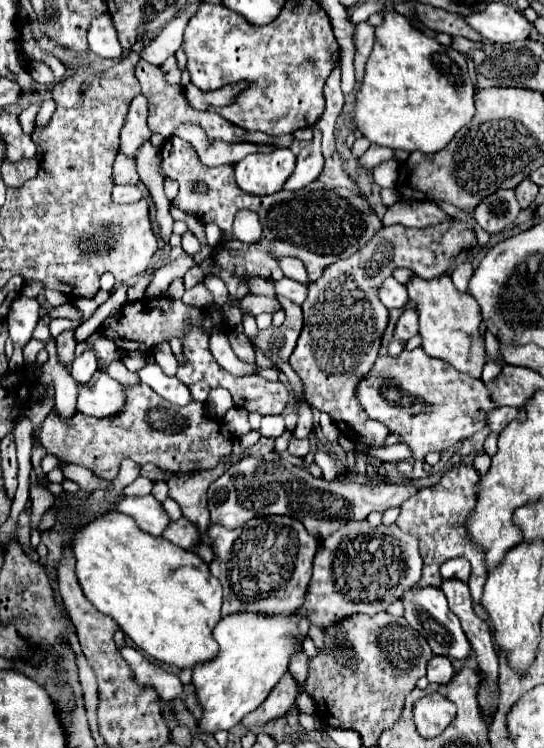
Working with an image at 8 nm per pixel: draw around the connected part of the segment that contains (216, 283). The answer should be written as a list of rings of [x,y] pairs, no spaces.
[[[216,276],[205,277],[204,286],[211,292],[216,305],[224,305],[230,301],[228,289],[221,278]]]

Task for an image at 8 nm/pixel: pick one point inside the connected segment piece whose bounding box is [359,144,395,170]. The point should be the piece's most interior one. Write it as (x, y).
(375, 155)

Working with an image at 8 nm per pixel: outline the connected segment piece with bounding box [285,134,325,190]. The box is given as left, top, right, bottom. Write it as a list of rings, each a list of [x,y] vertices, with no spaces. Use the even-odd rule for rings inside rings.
[[[317,134],[311,142],[307,142],[299,156],[297,156],[297,168],[291,174],[291,178],[285,182],[287,190],[299,190],[317,180],[317,176],[323,172],[323,154],[321,154],[321,138]]]

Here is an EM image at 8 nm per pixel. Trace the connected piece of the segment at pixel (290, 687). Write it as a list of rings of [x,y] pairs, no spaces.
[[[287,672],[281,682],[273,688],[273,692],[269,694],[269,698],[249,716],[245,716],[245,720],[241,720],[241,724],[245,728],[255,728],[255,726],[265,726],[271,720],[283,718],[295,704],[297,698],[297,684],[293,682],[293,676]]]

